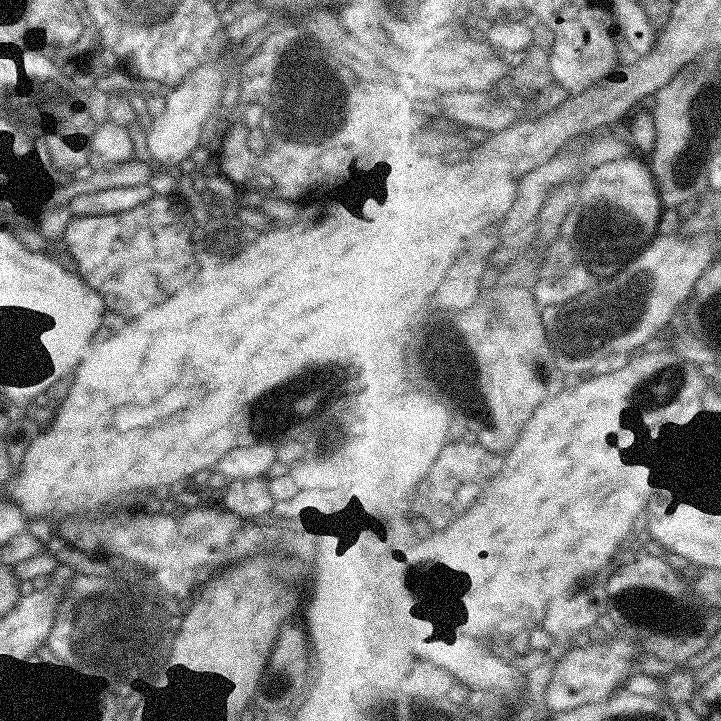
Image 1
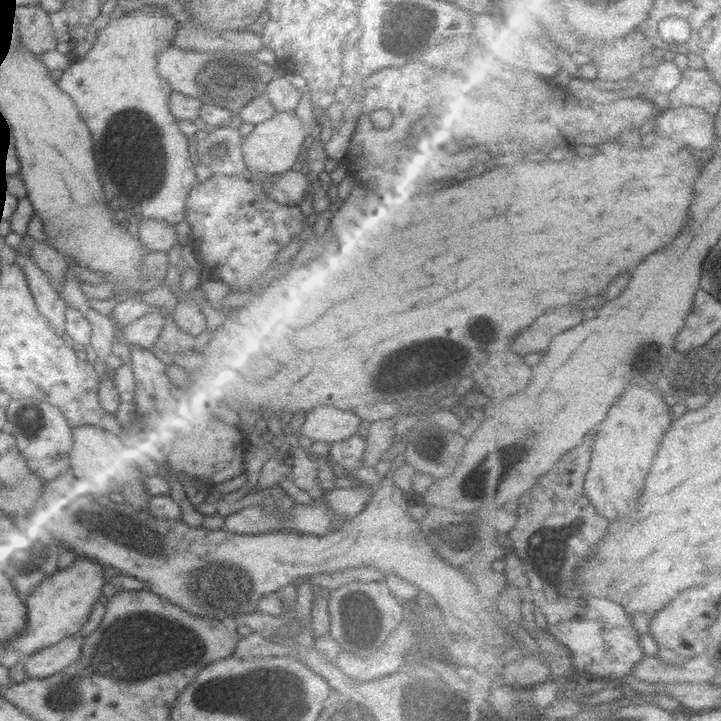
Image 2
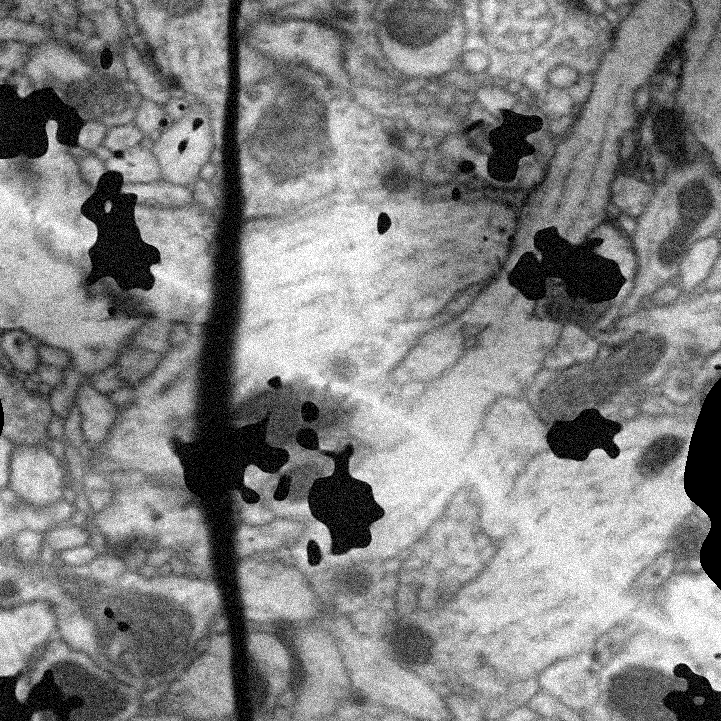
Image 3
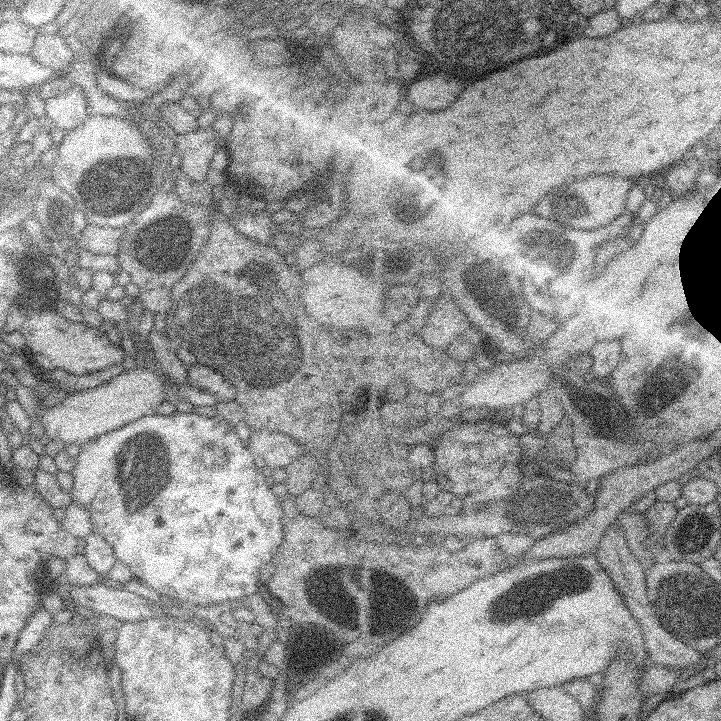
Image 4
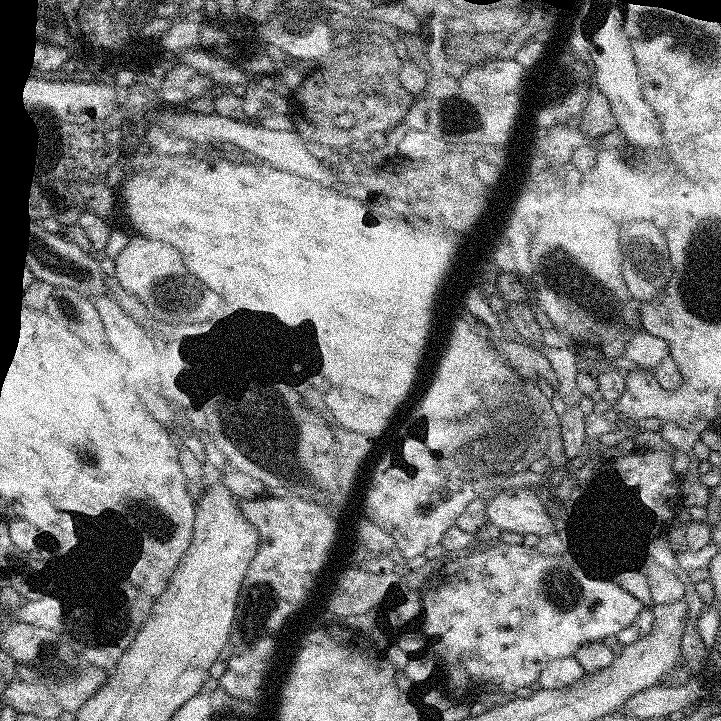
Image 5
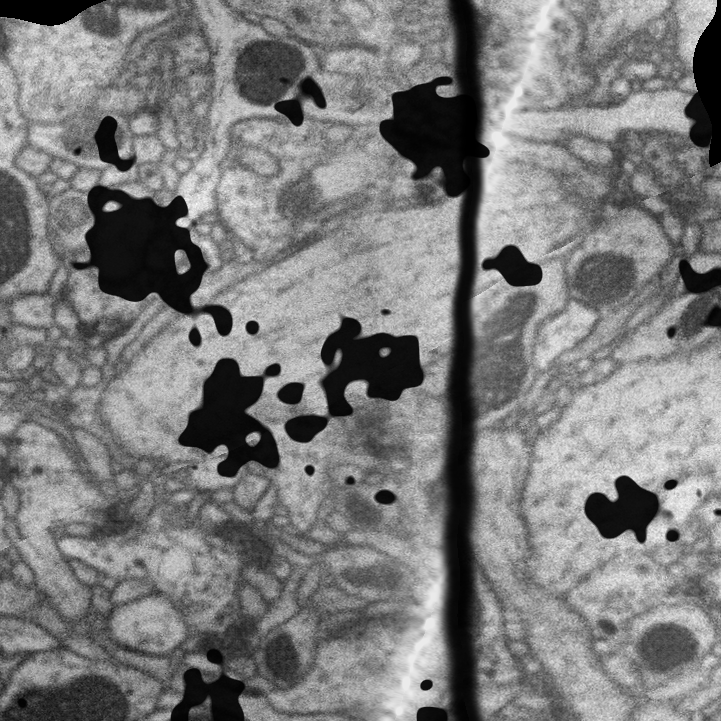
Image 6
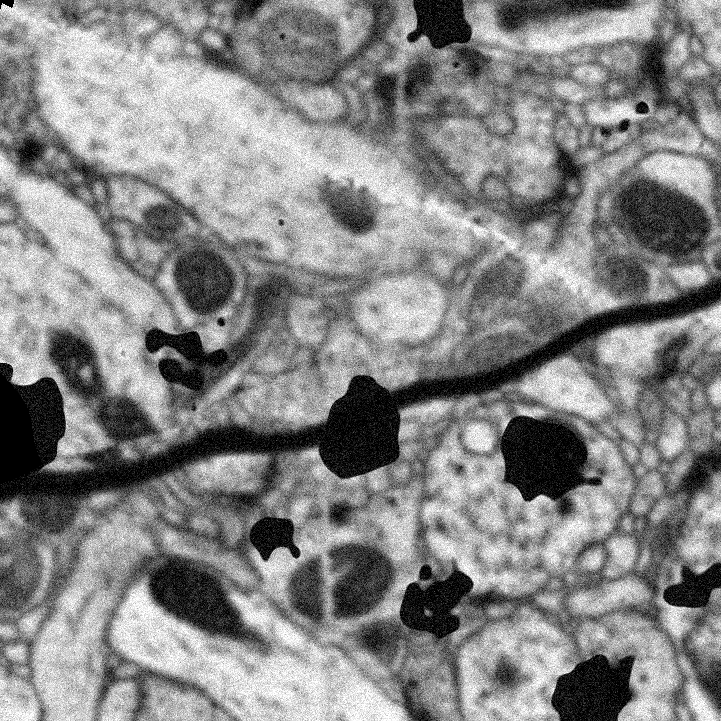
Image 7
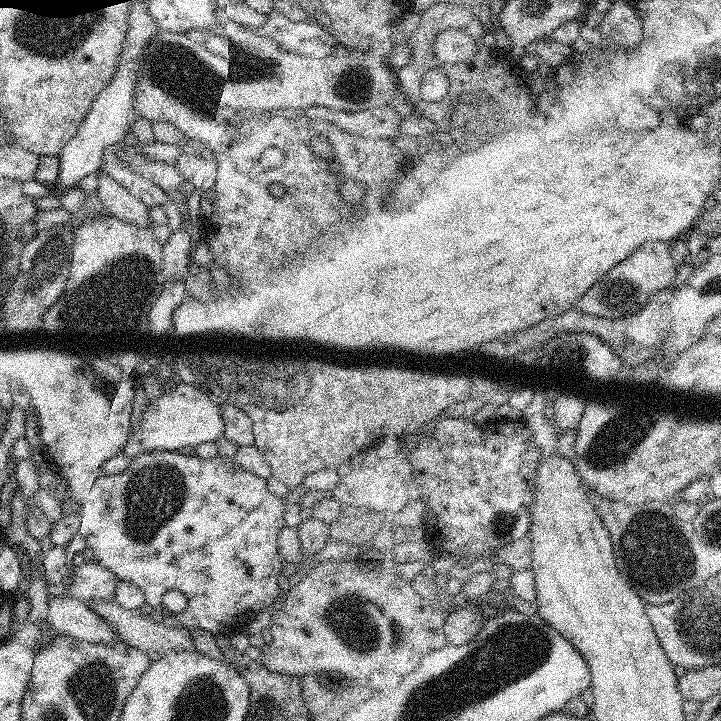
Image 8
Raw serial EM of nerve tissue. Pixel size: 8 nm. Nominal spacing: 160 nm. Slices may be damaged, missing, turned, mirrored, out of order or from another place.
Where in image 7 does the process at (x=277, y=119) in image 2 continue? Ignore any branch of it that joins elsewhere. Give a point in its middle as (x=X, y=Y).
(x=667, y=208)

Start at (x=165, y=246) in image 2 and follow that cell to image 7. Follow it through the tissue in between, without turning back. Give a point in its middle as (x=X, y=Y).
(x=693, y=276)

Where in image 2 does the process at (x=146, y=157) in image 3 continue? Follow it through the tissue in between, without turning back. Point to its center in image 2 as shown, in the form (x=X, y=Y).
(x=221, y=151)

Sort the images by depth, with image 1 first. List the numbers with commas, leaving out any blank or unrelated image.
1, 3, 2, 6, 5, 8, 7, 4

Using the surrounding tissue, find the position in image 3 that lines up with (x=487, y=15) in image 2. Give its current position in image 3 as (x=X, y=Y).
(x=338, y=30)

